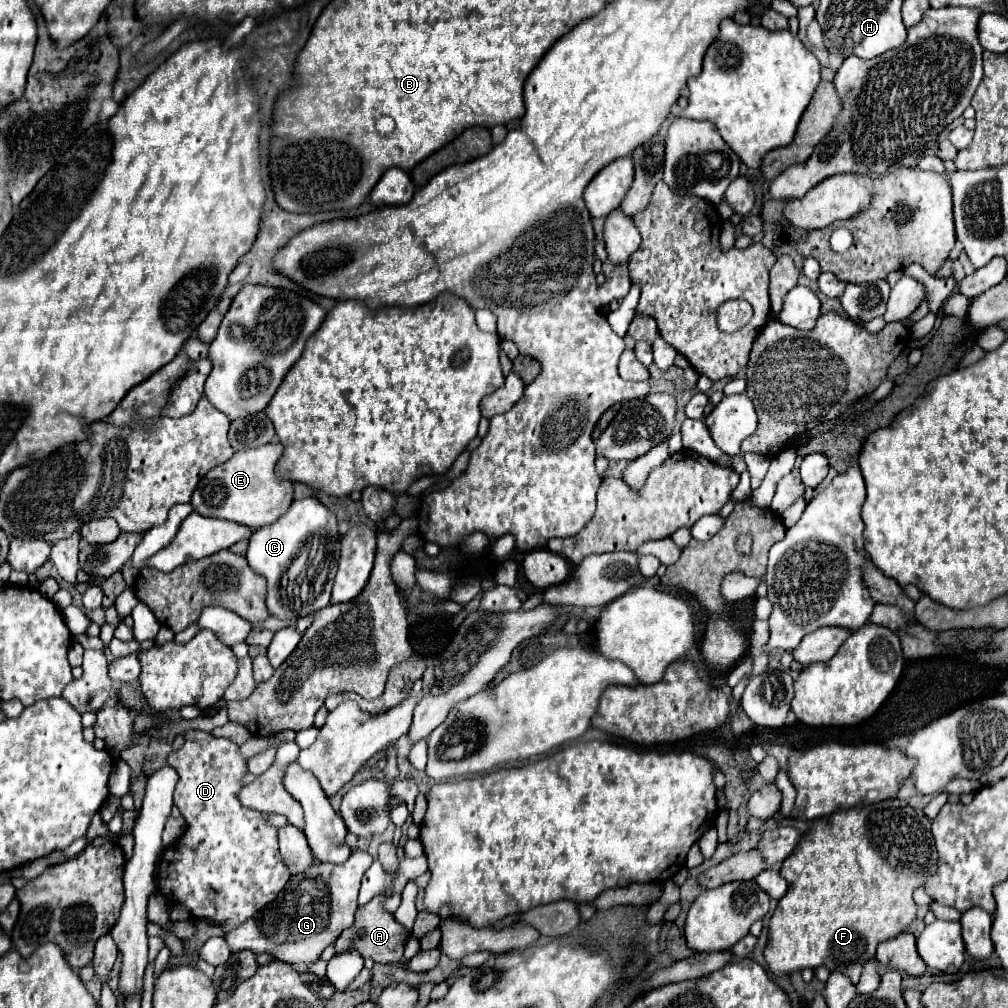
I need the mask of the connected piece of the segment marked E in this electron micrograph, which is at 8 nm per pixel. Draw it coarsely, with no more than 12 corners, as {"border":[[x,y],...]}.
{"border":[[284,447],[234,453],[200,479],[204,517],[260,529],[294,501],[274,465]]}

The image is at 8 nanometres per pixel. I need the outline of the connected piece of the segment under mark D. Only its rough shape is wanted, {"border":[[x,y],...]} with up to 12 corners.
{"border":[[188,731],[166,761],[186,831],[158,887],[228,931],[290,879],[240,805],[236,743]]}

